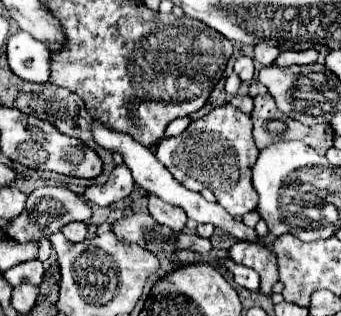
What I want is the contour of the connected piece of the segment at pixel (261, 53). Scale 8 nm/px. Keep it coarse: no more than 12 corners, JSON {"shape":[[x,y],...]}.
{"shape":[[264,44],[254,46],[254,60],[270,66],[280,50]]}

